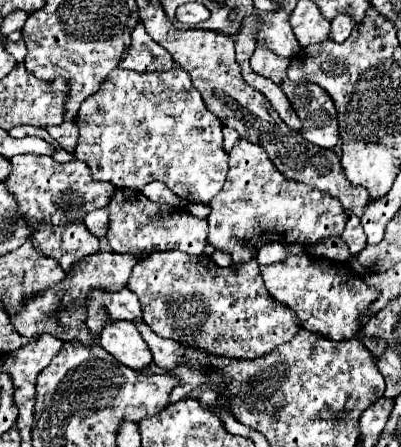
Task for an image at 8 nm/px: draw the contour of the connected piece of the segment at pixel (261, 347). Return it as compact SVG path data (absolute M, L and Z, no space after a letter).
M178 251L150 253L148 257L140 259L134 265L132 275L128 279L128 289L138 295L142 305L142 321L156 335L214 355L234 359L256 359L270 353L278 345L290 341L300 329L298 315L286 305L274 301L270 293L266 293L256 259L246 261L242 265L232 263L230 267L218 267L212 261L212 257L204 253L202 255L186 255Z

